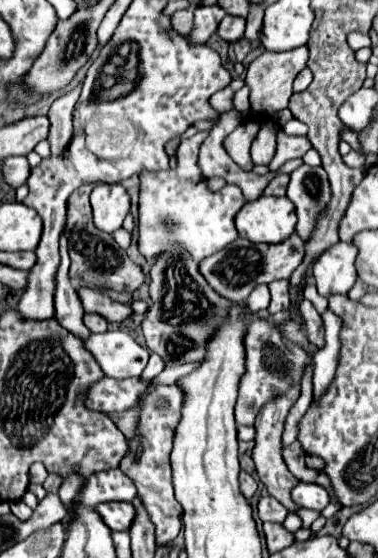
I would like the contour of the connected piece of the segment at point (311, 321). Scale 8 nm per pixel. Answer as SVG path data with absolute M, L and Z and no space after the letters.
M309 300L301 302L301 320L305 326L307 336L311 338L311 342L315 342L315 346L323 346L325 344L325 330L323 330L323 320L319 316L319 312L313 308L313 304Z

